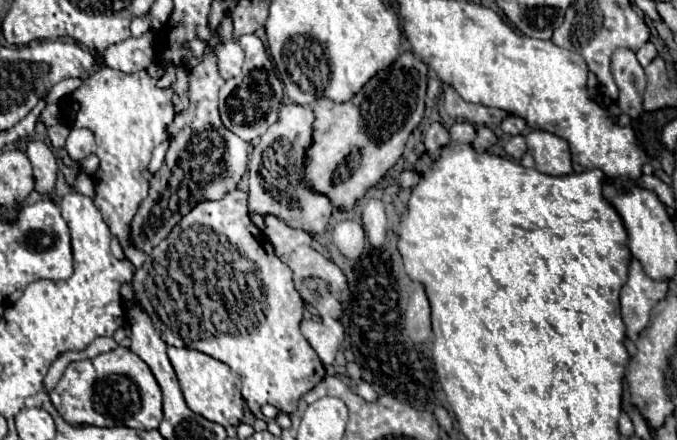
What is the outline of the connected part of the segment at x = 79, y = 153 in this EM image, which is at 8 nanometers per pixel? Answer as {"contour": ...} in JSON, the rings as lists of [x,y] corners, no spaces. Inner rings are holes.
{"contour":[[[71,128],[71,134],[67,138],[65,148],[67,148],[69,156],[75,162],[81,162],[87,154],[93,154],[95,152],[93,132],[91,130],[85,130],[85,128]]]}

